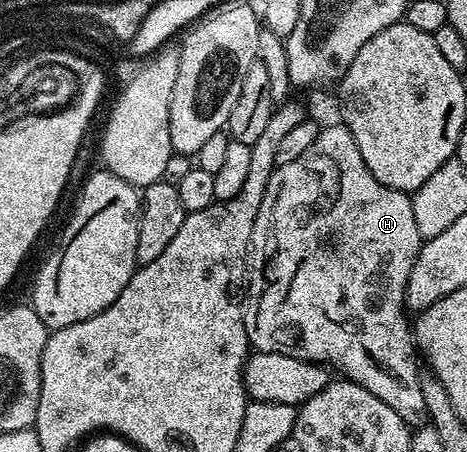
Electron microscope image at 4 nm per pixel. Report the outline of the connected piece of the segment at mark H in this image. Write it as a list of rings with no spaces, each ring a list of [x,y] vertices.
[[[343,124],[336,125],[337,126],[329,126],[326,130],[325,127],[318,129],[317,139],[311,144],[311,148],[307,148],[307,152],[303,152],[303,156],[297,157],[296,160],[287,160],[287,164],[283,164],[282,166],[274,165],[271,180],[267,180],[267,190],[263,192],[263,200],[259,204],[259,212],[253,221],[253,231],[251,232],[251,240],[249,241],[249,256],[247,259],[247,293],[243,298],[243,321],[245,323],[245,331],[249,337],[250,347],[252,347],[254,351],[262,350],[263,352],[279,352],[283,356],[295,356],[299,360],[318,363],[333,372],[338,370],[338,372],[341,373],[338,375],[344,376],[348,381],[359,384],[363,388],[367,388],[367,392],[379,396],[379,400],[383,400],[383,404],[387,404],[391,408],[395,408],[395,412],[399,412],[399,416],[409,427],[416,428],[418,426],[426,425],[427,417],[425,413],[423,393],[420,388],[422,373],[420,371],[417,372],[417,362],[419,366],[419,351],[415,345],[410,319],[405,319],[405,314],[407,315],[407,307],[405,305],[407,284],[409,283],[409,277],[411,276],[411,268],[415,264],[417,253],[421,251],[421,243],[423,241],[421,233],[419,232],[419,224],[415,224],[413,200],[404,190],[387,188],[387,184],[379,184],[379,180],[375,180],[375,176],[371,176],[371,168],[367,168],[367,164],[363,164],[363,156],[359,156],[359,144],[355,144],[355,136],[351,136],[351,132]]]

